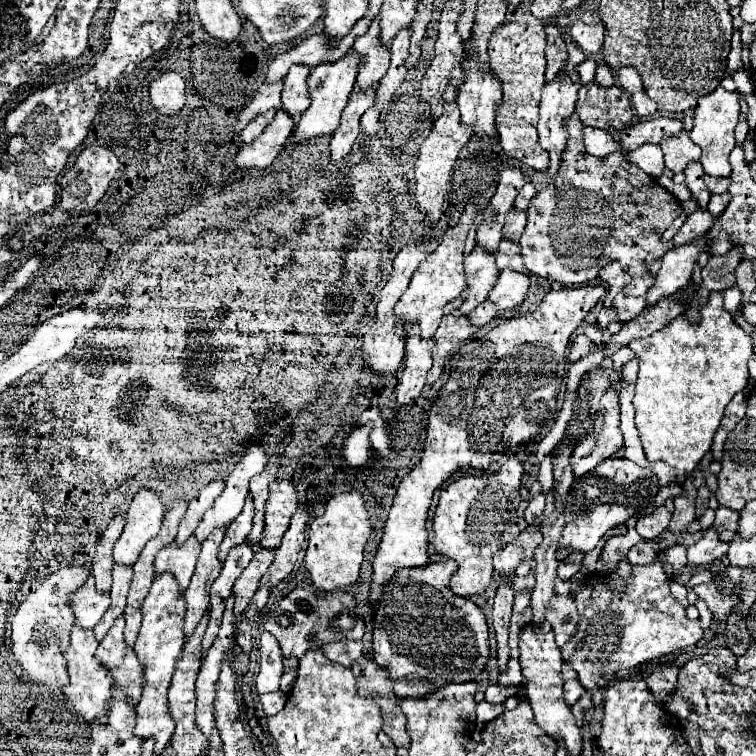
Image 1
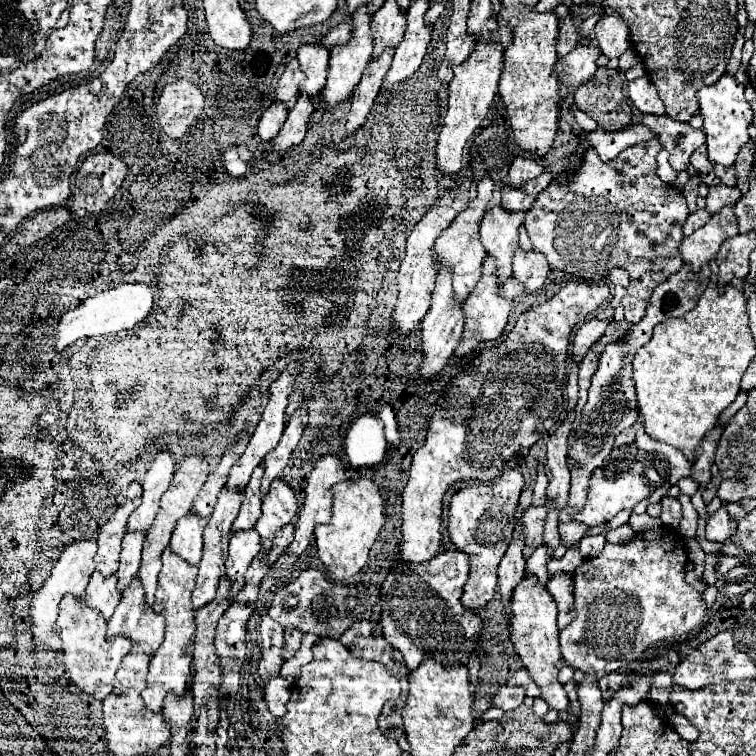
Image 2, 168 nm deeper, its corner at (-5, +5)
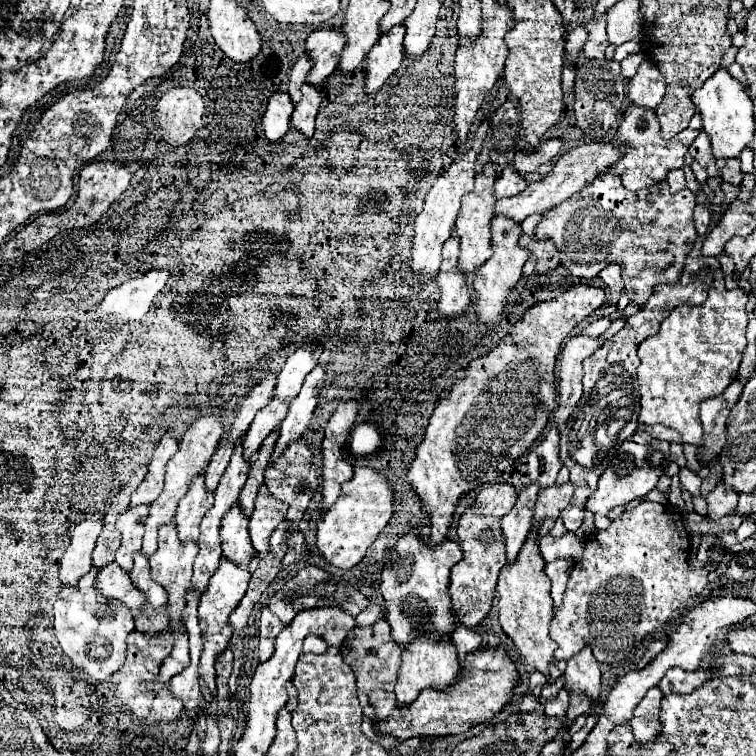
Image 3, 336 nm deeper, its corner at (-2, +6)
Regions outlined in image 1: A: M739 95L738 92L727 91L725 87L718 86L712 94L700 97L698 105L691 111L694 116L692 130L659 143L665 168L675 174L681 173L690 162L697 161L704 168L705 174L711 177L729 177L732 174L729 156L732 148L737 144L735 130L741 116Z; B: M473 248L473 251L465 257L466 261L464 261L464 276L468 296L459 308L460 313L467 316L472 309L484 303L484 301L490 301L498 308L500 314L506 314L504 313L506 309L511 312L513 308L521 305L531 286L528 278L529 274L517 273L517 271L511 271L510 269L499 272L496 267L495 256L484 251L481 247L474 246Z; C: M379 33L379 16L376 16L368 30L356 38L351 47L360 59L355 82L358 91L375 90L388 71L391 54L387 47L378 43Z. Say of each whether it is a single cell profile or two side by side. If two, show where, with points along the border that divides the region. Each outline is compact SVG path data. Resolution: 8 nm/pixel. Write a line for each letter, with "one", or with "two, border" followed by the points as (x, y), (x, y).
A: two, border (689, 132), (688, 136), (699, 147), (699, 161)
B: two, border (499, 272), (495, 283), (487, 292), (487, 300)
C: one

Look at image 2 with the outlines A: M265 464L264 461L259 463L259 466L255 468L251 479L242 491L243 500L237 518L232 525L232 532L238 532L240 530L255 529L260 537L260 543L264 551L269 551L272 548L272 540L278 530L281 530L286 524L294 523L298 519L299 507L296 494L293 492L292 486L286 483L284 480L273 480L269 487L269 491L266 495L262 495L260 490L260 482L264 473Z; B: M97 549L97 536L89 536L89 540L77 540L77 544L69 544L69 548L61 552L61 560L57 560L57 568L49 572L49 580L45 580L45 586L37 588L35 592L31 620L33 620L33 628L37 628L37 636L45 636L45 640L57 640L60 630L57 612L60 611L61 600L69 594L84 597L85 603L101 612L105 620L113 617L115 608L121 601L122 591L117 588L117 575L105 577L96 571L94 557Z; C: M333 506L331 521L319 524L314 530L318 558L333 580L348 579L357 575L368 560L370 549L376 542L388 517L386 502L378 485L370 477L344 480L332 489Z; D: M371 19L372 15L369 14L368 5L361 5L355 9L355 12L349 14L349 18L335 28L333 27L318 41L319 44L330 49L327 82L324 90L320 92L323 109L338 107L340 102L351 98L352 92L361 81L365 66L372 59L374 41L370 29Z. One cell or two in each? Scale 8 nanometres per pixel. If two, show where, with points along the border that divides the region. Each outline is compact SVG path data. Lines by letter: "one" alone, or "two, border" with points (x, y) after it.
A: two, border (262, 495), (260, 499), (261, 512), (254, 523), (254, 528)
B: two, border (95, 571), (88, 579), (83, 593), (84, 596)
C: one
D: two, border (349, 18), (351, 29), (348, 39), (345, 43), (338, 43), (330, 49)

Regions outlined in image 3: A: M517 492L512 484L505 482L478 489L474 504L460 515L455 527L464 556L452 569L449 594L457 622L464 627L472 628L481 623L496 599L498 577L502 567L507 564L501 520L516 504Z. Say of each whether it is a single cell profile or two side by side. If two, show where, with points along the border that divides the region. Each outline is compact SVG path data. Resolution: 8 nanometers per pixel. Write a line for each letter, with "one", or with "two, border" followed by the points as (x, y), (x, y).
A: one

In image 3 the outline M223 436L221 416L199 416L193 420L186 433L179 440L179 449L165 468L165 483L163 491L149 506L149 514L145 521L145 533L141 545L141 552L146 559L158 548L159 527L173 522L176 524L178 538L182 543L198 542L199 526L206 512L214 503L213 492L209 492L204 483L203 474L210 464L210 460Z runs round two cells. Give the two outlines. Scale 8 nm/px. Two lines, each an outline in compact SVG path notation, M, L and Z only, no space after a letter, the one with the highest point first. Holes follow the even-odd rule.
M199 416L199 419L191 422L186 433L184 433L184 436L179 440L178 452L168 460L168 464L165 468L163 491L149 506L149 514L145 521L145 533L141 545L142 555L144 555L146 559L150 560L150 557L158 548L159 527L173 522L176 516L178 502L180 502L183 495L186 495L189 485L191 482L194 482L195 476L204 474L222 436L223 424L221 416Z
M203 474L195 476L186 495L178 502L176 516L173 519L182 543L198 542L200 523L213 503L213 492L206 489Z

